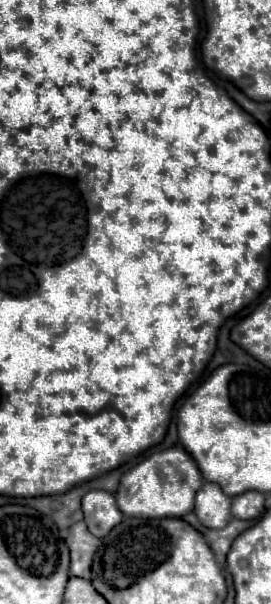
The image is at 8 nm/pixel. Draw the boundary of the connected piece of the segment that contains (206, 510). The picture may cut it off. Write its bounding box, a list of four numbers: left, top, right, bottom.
[195,483,231,529]

